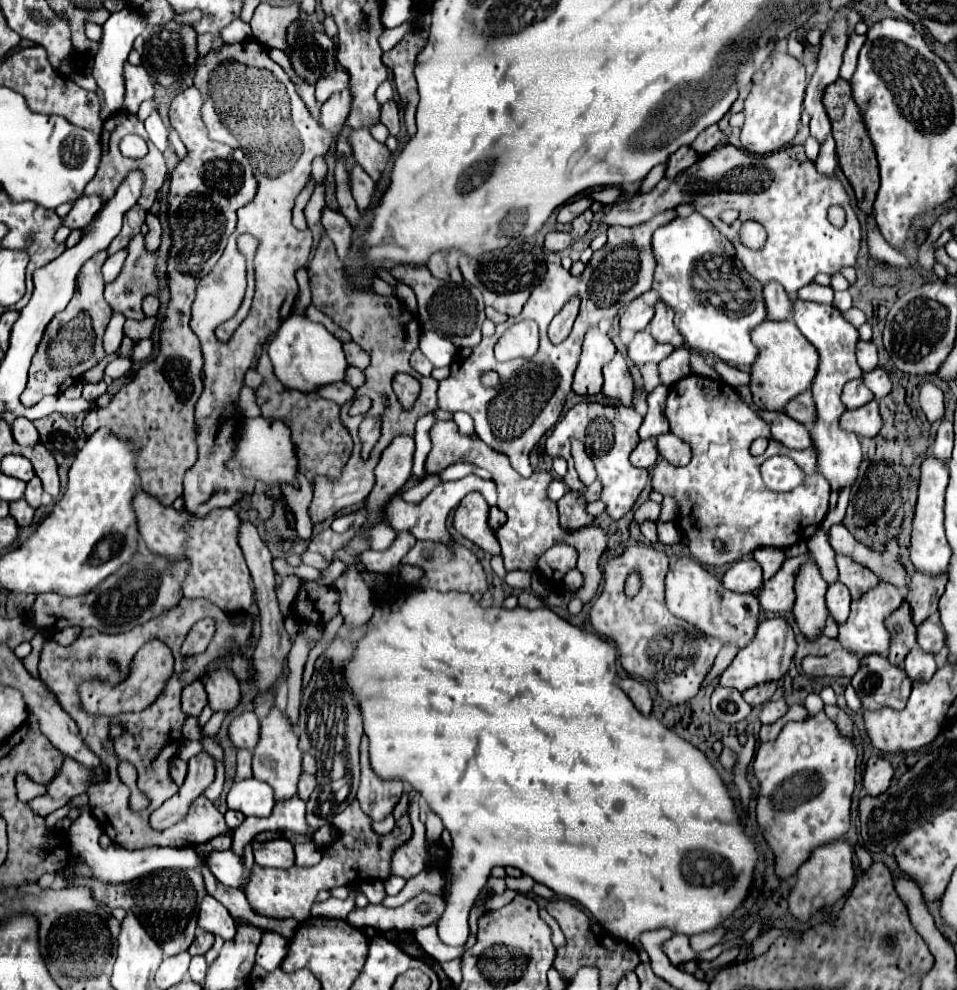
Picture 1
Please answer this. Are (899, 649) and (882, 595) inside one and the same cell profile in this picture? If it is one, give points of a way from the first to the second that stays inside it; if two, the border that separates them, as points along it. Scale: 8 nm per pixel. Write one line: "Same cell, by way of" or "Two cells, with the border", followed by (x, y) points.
Two cells, with the border (888, 656), (891, 632), (887, 629), (886, 620), (905, 601)

